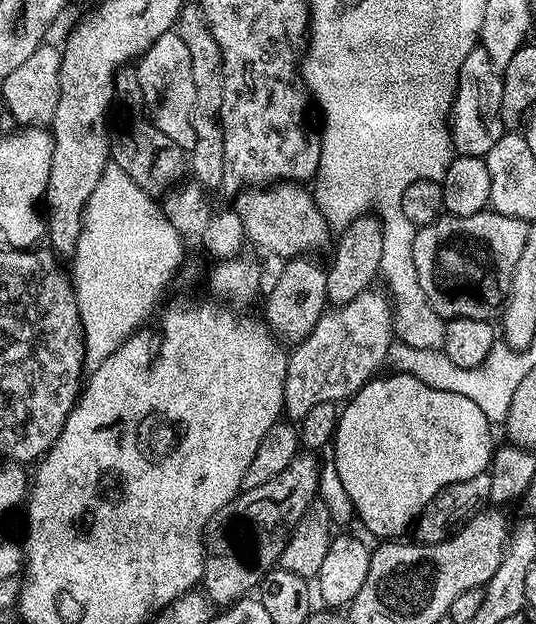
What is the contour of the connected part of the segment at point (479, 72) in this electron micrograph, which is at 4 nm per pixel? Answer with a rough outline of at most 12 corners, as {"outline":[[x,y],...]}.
{"outline":[[481,45],[458,67],[448,120],[458,155],[507,134],[502,77]]}

